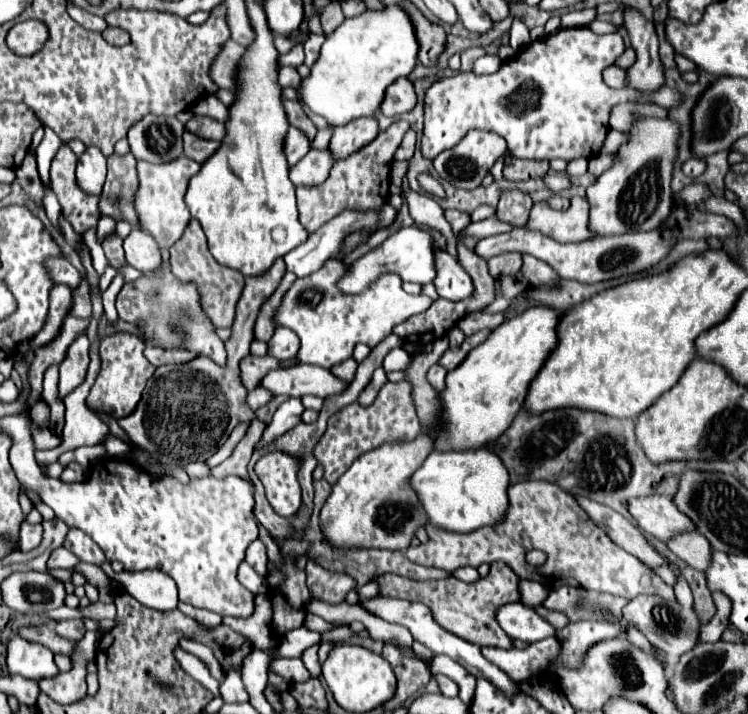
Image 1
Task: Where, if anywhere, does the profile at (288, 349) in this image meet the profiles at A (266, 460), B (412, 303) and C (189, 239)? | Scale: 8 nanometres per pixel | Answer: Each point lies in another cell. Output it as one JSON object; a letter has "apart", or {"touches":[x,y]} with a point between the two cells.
{"A":"apart","B":{"touches":[294,333]},"C":"apart"}

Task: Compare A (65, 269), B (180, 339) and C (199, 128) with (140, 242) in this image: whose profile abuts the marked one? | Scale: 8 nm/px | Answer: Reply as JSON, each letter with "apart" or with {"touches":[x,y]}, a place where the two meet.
{"A":"apart","B":{"touches":[153,270]},"C":"apart"}

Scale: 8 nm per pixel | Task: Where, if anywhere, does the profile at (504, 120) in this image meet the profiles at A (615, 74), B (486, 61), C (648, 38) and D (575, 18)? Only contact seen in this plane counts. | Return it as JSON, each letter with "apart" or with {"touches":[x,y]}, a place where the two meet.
{"A":{"touches":[607,84]},"B":{"touches":[487,73]},"C":{"touches":[645,90]},"D":{"touches":[573,26]}}

